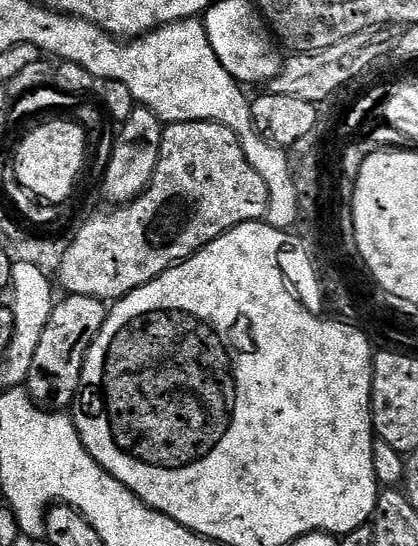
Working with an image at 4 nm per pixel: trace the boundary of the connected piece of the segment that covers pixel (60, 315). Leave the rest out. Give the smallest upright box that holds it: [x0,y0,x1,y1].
[26,295,109,411]

